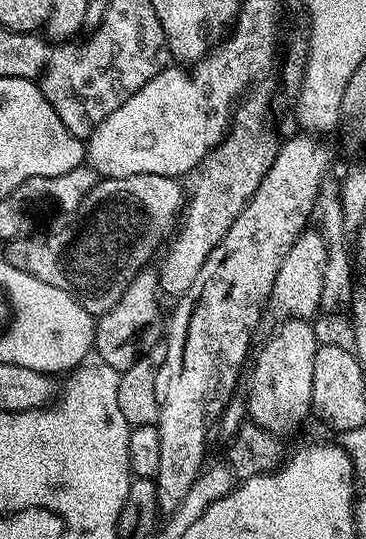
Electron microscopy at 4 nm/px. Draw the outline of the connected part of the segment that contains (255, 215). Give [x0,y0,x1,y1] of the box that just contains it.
[154,132,331,515]

